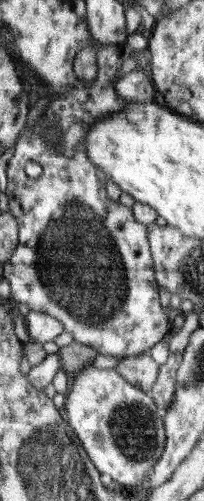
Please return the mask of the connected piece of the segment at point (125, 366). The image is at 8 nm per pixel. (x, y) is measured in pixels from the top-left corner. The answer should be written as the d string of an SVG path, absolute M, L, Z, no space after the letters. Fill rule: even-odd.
M148 349L140 355L129 355L122 358L115 368L118 374L133 387L149 393L152 392L153 384L158 378L160 365L153 359Z

